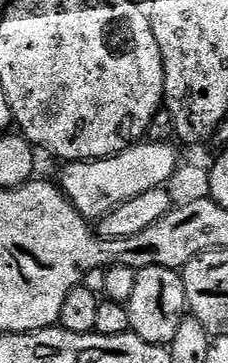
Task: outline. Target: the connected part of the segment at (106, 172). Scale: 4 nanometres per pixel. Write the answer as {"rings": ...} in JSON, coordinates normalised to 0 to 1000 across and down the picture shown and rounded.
{"rings":[[[645,383],[623,394],[566,399],[487,433],[452,433],[439,444],[316,444],[281,452],[276,499],[268,496],[276,534],[311,551],[320,570],[364,598],[452,598],[531,559],[636,526],[737,507],[794,424],[789,413],[768,413],[759,402],[763,397],[724,388],[671,391]]]}

